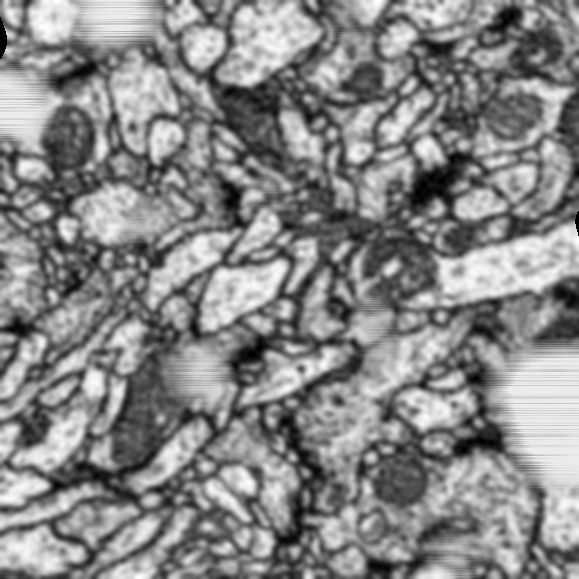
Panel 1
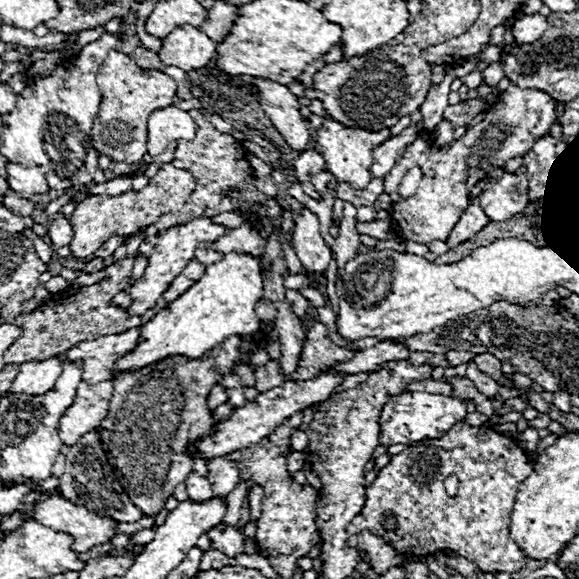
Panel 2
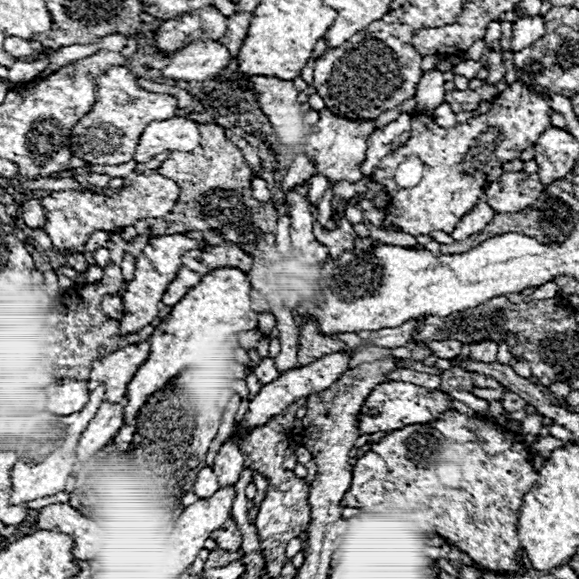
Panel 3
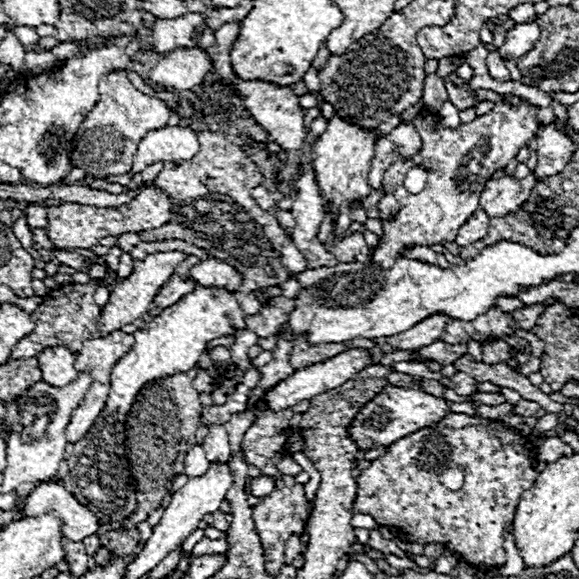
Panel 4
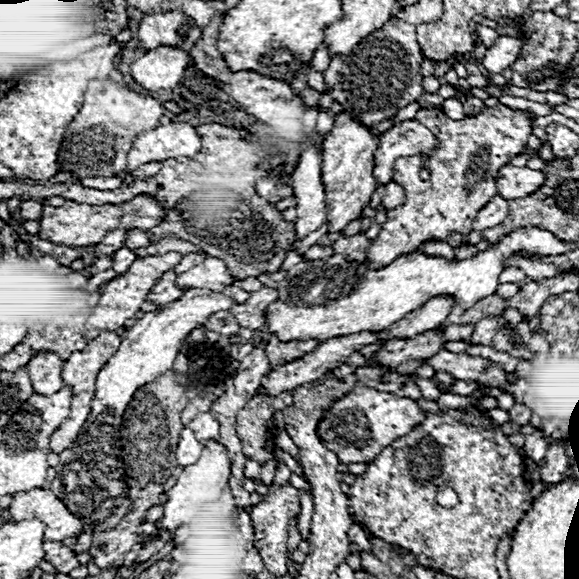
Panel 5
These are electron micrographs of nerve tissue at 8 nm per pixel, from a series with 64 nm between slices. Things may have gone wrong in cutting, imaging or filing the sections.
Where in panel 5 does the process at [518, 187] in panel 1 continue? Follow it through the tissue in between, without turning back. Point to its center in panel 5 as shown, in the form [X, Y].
[515, 182]

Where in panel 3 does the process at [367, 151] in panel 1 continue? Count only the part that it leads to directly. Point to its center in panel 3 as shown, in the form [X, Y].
[337, 147]

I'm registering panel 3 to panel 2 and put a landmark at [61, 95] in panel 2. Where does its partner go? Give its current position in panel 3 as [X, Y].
[51, 100]

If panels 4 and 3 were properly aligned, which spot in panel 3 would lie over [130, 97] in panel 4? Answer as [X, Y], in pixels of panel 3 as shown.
[128, 97]

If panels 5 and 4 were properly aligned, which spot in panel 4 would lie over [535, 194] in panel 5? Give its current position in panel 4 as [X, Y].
[513, 210]

